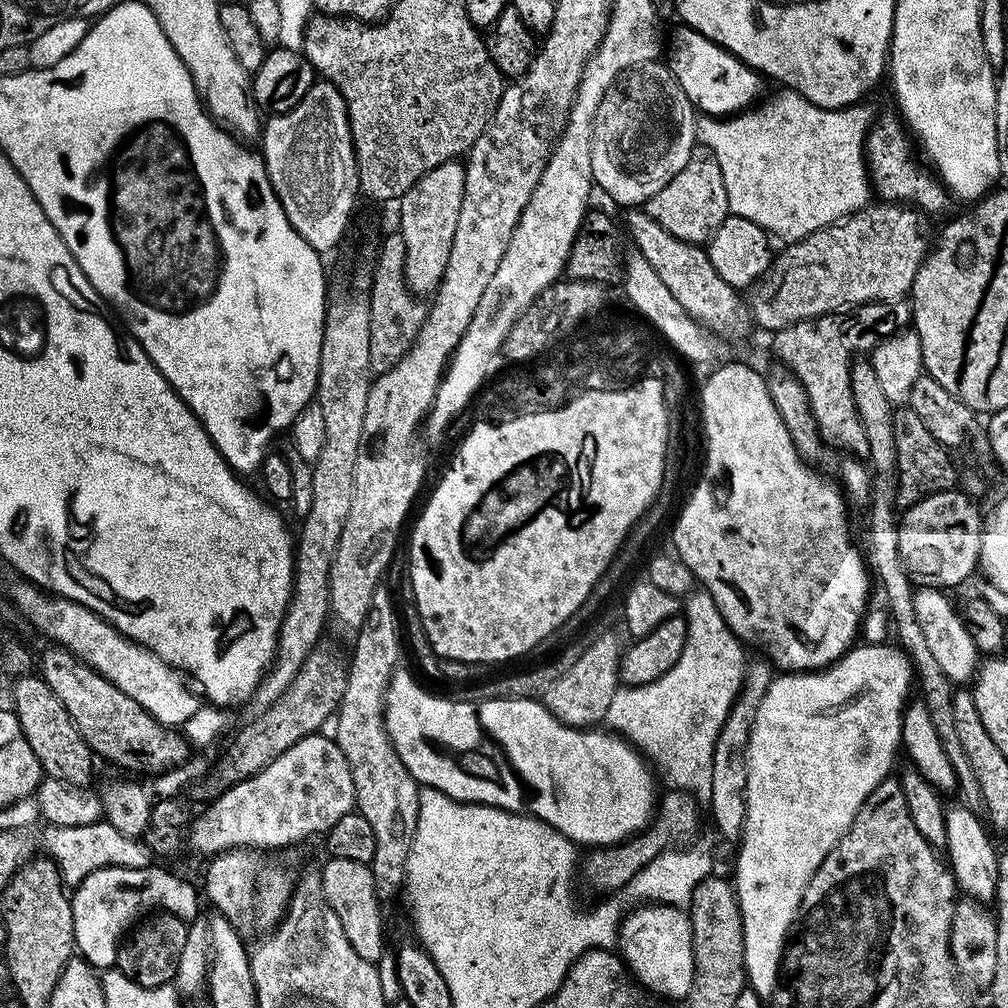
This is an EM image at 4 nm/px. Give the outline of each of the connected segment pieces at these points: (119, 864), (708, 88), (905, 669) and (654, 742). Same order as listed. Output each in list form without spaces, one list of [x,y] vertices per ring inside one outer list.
[[[104,818],[86,826],[59,828],[56,824],[48,824],[45,829],[40,836],[40,844],[45,849],[41,849],[56,861],[65,885],[79,886],[91,872],[97,872],[103,868],[142,870],[153,867],[154,854],[144,845],[143,839],[127,836],[120,830],[116,830]]]
[[[687,26],[679,27],[673,30],[669,40],[667,37],[666,63],[678,86],[682,86],[686,98],[690,98],[693,108],[705,116],[721,118],[745,111],[761,95],[761,73],[755,68],[749,68],[737,56],[727,52],[698,30]]]
[[[891,643],[865,644],[853,646],[847,654],[835,660],[828,668],[821,668],[819,672],[785,672],[773,675],[770,682],[770,690],[766,690],[762,702],[758,704],[758,715],[754,718],[754,726],[750,730],[750,742],[748,743],[748,777],[746,778],[746,822],[744,830],[740,834],[738,847],[740,853],[736,856],[736,876],[734,875],[734,887],[736,897],[740,903],[740,913],[744,919],[744,970],[747,983],[762,998],[771,997],[776,990],[780,979],[780,970],[784,959],[786,941],[796,923],[796,912],[800,909],[800,903],[804,897],[806,886],[810,878],[822,866],[826,854],[846,834],[846,830],[854,822],[858,810],[868,801],[868,795],[882,781],[889,779],[892,763],[896,760],[896,752],[901,751],[900,735],[902,734],[902,718],[904,709],[910,699],[910,693],[914,688],[914,669],[908,655],[899,647]]]
[[[696,590],[696,600],[692,600],[692,604],[682,604],[683,611],[686,613],[686,619],[688,622],[688,637],[686,638],[686,650],[682,650],[682,658],[678,658],[678,662],[674,662],[674,666],[670,666],[670,670],[666,670],[666,674],[662,674],[662,678],[658,678],[654,682],[650,682],[649,684],[637,684],[635,686],[621,686],[617,688],[616,693],[614,694],[614,698],[610,702],[610,710],[608,711],[608,715],[606,717],[606,724],[611,731],[621,735],[625,740],[628,741],[629,744],[632,745],[633,748],[639,750],[647,759],[650,761],[651,767],[653,769],[658,770],[660,768],[659,775],[662,777],[664,775],[664,780],[669,785],[667,786],[669,789],[675,790],[677,792],[688,792],[695,798],[697,801],[704,802],[707,801],[708,796],[710,794],[710,770],[714,766],[714,744],[718,742],[718,736],[720,731],[722,730],[724,723],[726,722],[726,718],[730,714],[730,710],[732,709],[732,703],[736,701],[736,695],[740,692],[740,687],[742,686],[742,682],[744,681],[744,669],[746,667],[746,659],[744,660],[744,648],[745,645],[740,641],[739,638],[730,630],[730,626],[726,626],[726,618],[722,618],[722,614],[718,610],[718,606],[714,602],[714,598],[711,596],[709,592],[703,590]]]

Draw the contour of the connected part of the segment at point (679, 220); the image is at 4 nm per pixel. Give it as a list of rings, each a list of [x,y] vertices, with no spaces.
[[[703,146],[693,148],[690,162],[686,162],[686,166],[682,166],[682,170],[678,170],[678,174],[674,174],[674,178],[670,178],[670,182],[666,182],[666,186],[662,186],[662,190],[658,190],[658,194],[654,194],[654,198],[648,200],[646,210],[650,218],[654,218],[654,222],[658,222],[662,230],[674,234],[674,238],[684,240],[687,244],[703,245],[730,215],[726,182],[722,182],[722,166],[718,166],[718,158],[714,158],[714,154],[708,148]]]

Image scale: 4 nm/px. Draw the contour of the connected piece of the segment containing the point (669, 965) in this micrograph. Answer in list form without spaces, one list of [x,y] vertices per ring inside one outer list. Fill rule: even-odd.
[[[644,902],[620,922],[618,952],[633,976],[649,992],[669,1001],[683,1001],[694,982],[692,923],[687,911],[675,904]]]

